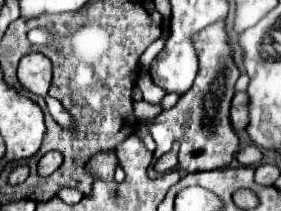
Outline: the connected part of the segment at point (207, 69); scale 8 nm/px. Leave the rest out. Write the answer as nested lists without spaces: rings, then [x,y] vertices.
[[[219,20],[201,30],[201,34],[193,38],[193,44],[197,46],[199,54],[199,72],[193,86],[179,98],[179,102],[173,108],[161,112],[151,120],[145,120],[145,124],[153,134],[153,140],[157,142],[153,162],[157,162],[165,152],[169,152],[173,142],[179,142],[181,150],[179,150],[177,170],[203,172],[203,170],[225,168],[239,152],[241,142],[229,118],[229,108],[231,108],[231,98],[235,94],[239,68],[231,54],[225,20]]]

